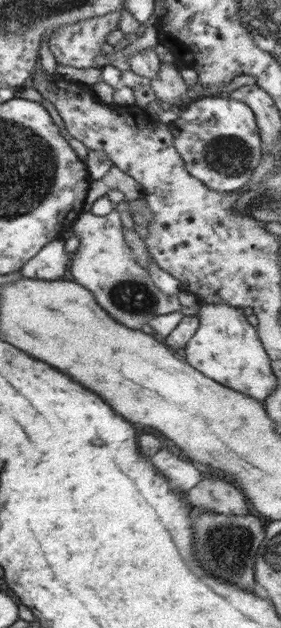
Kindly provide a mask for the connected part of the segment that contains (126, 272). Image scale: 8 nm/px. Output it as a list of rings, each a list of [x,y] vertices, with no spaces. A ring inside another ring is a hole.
[[[85,209],[72,224],[73,234],[79,238],[79,247],[74,250],[73,260],[68,271],[73,281],[93,293],[95,300],[115,320],[132,329],[147,324],[155,314],[171,314],[183,311],[176,296],[163,294],[150,277],[149,270],[143,268],[135,259],[135,254],[124,239],[120,213],[111,211],[99,216]]]

